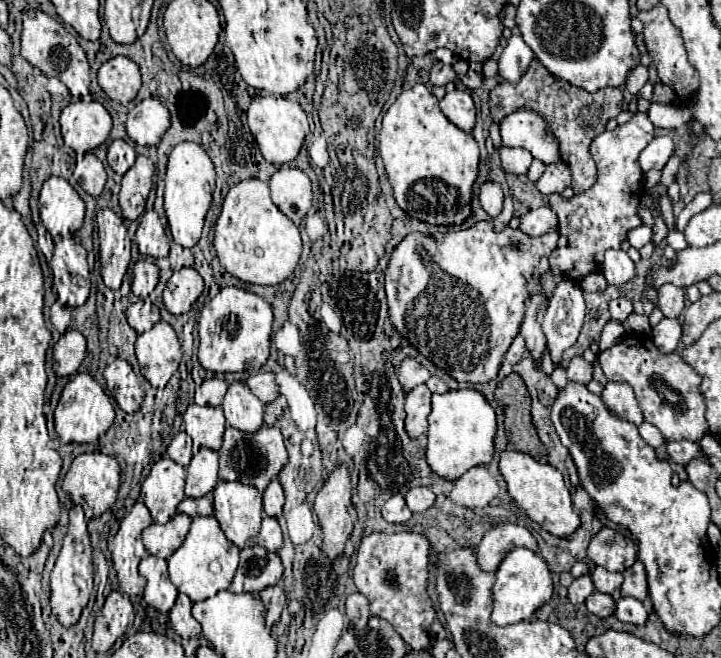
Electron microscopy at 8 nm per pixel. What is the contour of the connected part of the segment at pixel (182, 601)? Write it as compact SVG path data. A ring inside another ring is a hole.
M184 593L178 595L176 605L170 611L170 623L180 637L198 637L202 631L200 623L192 617L192 601Z

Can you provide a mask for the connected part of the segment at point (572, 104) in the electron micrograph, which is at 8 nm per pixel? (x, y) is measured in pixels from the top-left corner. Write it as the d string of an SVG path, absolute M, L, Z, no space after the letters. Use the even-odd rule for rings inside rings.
M536 59L530 63L528 71L522 75L522 79L512 85L510 81L500 81L490 91L490 113L494 121L502 121L506 113L512 113L514 109L538 109L548 123L552 133L556 135L560 143L562 161L572 171L572 189L576 195L588 191L596 183L596 163L590 155L590 143L596 135L600 135L606 129L606 123L616 117L622 111L622 91L620 89L600 89L596 93L588 93L584 89L574 89L572 85L566 85L564 81L552 77Z

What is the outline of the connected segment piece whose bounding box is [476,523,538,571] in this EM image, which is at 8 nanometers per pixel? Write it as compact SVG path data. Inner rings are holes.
M516 523L494 525L492 529L488 529L484 533L480 545L476 547L478 563L482 565L482 569L492 571L502 563L502 559L514 547L528 547L528 549L538 551L536 539L532 537L532 533L526 527L520 527Z

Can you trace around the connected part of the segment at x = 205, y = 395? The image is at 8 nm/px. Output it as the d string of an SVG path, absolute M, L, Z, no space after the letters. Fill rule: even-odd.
M206 377L202 385L194 391L194 403L196 405L220 405L222 397L228 389L228 383L222 377Z

